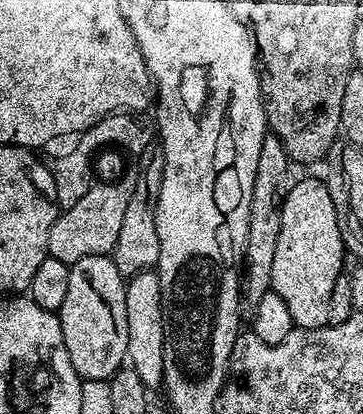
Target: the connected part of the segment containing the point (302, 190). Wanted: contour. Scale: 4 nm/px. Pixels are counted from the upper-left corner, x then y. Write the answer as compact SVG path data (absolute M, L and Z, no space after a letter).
M322 177L319 178L303 178L294 183L288 189L283 207L281 208L281 236L277 236L277 253L273 259L273 276L271 277L271 289L277 292L277 296L281 296L281 300L285 300L285 304L289 307L289 316L293 316L296 327L300 330L316 330L329 323L329 312L333 308L333 284L337 284L339 275L344 273L343 254L345 255L345 247L343 245L343 237L339 231L339 217L333 208L333 196L329 196L329 188L326 181Z

